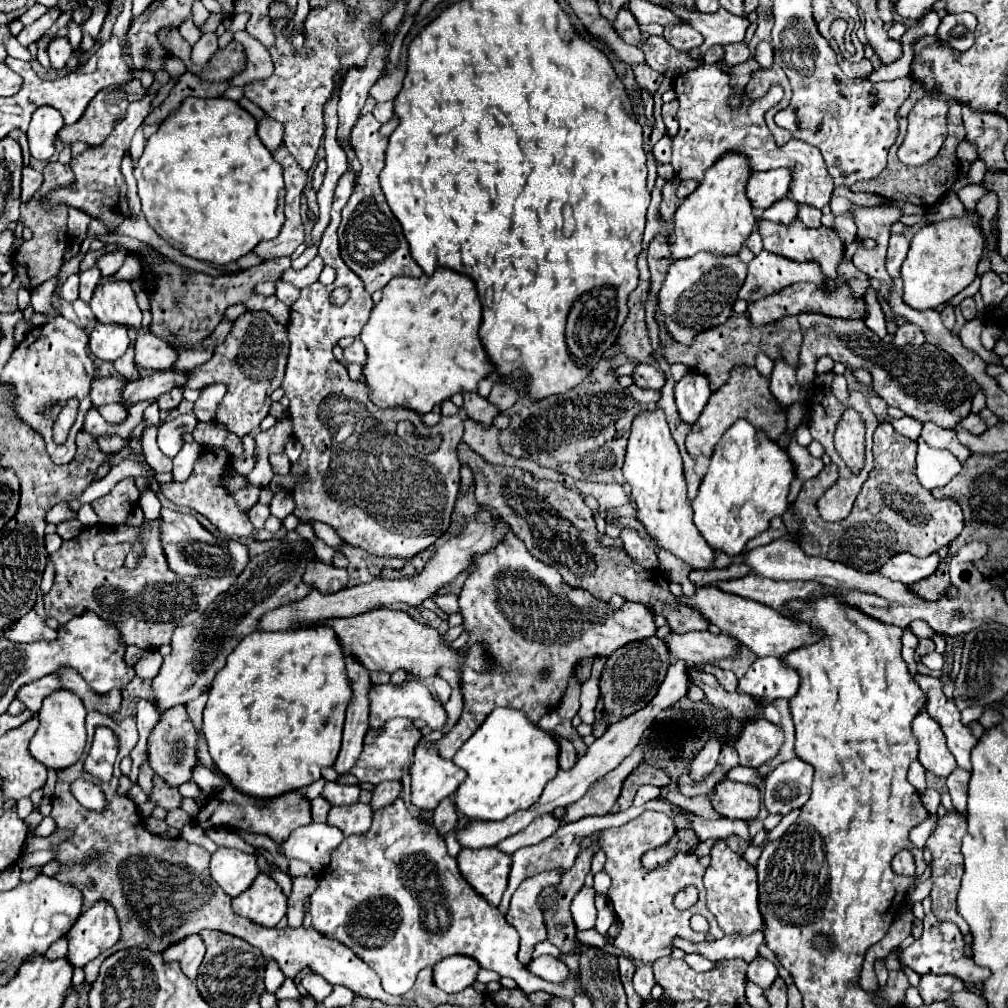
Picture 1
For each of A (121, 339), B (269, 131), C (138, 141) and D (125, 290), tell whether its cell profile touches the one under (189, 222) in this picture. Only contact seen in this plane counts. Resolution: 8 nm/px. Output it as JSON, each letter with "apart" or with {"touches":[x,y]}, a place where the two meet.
{"A":"apart","B":{"touches":[261,138]},"C":{"touches":[143,150]},"D":"apart"}

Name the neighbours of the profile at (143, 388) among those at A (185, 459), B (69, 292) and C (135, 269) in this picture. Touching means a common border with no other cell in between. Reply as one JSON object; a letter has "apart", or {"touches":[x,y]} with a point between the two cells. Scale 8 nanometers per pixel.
{"A":"apart","B":"apart","C":"apart"}

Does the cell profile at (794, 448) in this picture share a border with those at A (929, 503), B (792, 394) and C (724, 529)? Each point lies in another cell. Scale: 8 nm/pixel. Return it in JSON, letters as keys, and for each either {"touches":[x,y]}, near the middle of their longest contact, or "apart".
{"A":{"touches":[815,476]},"B":"apart","C":{"touches":[791,461]}}

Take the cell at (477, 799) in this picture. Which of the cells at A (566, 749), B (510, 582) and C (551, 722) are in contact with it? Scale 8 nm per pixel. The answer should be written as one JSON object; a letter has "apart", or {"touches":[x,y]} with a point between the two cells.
{"A":{"touches":[559,754]},"B":{"touches":[485,719]},"C":{"touches":[543,729]}}

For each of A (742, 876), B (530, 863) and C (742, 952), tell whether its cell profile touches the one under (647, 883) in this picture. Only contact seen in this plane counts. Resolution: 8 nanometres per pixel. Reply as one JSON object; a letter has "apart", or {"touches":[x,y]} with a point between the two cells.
{"A":{"touches":[707,906]},"B":{"touches":[628,821]},"C":{"touches":[686,940]}}

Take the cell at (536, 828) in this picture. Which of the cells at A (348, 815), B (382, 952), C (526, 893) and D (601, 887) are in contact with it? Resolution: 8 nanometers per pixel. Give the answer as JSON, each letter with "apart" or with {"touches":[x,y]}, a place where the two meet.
{"A":"apart","B":"apart","C":"apart","D":"apart"}

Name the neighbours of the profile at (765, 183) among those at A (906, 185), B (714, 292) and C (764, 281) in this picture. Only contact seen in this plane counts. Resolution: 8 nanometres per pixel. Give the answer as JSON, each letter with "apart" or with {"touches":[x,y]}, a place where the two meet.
{"A":"apart","B":"apart","C":"apart"}

